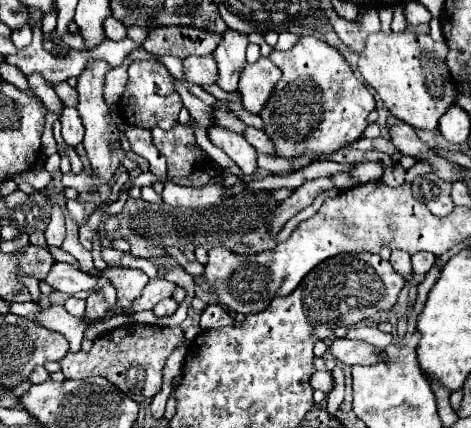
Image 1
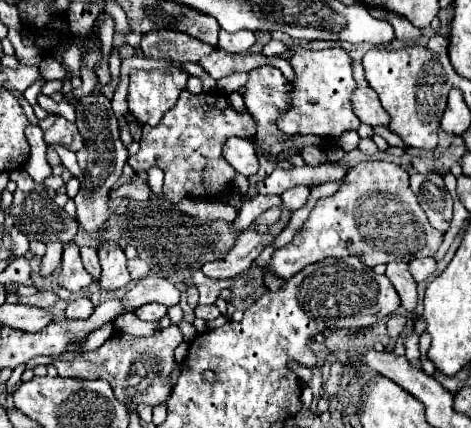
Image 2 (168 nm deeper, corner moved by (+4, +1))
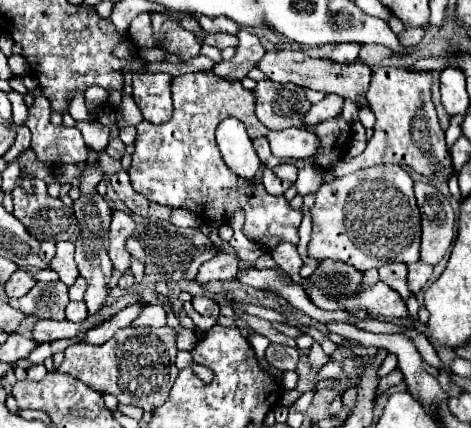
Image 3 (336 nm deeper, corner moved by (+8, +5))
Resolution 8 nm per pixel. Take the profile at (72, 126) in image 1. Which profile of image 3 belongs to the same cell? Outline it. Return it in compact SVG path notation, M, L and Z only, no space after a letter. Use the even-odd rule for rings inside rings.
M36 96L28 108L26 126L32 132L32 150L48 168L64 164L80 164L88 158L88 148L78 128L54 126L50 122L50 104L44 96Z

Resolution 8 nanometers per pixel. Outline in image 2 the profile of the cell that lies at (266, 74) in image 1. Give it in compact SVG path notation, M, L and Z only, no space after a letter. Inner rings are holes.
M260 66L248 72L248 82L244 86L244 104L258 124L256 140L260 146L268 148L274 142L292 140L276 130L276 116L288 108L288 80L274 66Z

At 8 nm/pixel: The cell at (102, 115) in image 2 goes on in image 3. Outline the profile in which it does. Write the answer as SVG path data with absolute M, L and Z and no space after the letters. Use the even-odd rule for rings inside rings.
M86 166L84 176L80 180L82 180L82 186L80 186L82 198L74 202L74 212L78 218L78 226L80 226L80 238L76 240L76 264L80 270L80 276L88 282L86 296L84 296L86 308L90 314L98 314L104 308L106 298L110 294L108 284L110 284L112 272L114 272L112 260L108 256L108 228L110 228L110 220L112 220L112 210L110 210L106 198L96 192L96 184L102 180L102 170L98 170L94 166Z

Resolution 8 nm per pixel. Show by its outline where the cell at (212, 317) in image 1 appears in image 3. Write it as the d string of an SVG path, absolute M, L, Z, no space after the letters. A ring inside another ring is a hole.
M208 296L192 298L192 306L194 306L194 310L196 310L200 316L212 316L212 318L218 318L218 314L220 314L218 302L212 300L212 298L208 298Z

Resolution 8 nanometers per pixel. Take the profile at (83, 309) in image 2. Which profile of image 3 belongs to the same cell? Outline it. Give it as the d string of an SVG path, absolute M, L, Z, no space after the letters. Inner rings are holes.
M70 302L66 308L66 318L70 322L84 322L88 318L88 310L84 302Z

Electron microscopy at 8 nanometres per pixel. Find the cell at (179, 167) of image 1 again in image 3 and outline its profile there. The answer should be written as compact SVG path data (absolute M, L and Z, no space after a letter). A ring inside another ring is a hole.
M210 70L176 76L172 80L172 88L172 120L158 126L142 120L136 126L136 152L132 154L132 166L128 170L132 188L138 194L146 196L150 202L170 208L186 208L198 214L204 222L228 224L236 210L244 210L246 220L242 232L248 240L260 242L262 238L276 236L280 242L298 244L298 226L302 220L302 212L290 208L284 196L272 196L264 190L262 184L240 180L234 172L230 172L216 146L214 132L224 118L234 116L246 124L250 138L266 136L274 156L294 160L308 160L316 156L320 146L318 136L310 128L290 128L282 132L268 130L262 122L258 122L254 114L254 92L242 88L240 80L230 82Z

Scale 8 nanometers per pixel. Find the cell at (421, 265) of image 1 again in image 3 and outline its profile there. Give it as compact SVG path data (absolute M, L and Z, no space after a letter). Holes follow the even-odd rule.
M420 262L408 264L408 288L410 288L410 292L418 294L430 276L432 276L430 264L420 264Z

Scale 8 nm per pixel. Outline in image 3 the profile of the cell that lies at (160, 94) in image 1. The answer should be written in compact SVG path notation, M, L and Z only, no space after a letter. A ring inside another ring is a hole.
M134 74L132 98L144 120L160 124L172 118L172 76L168 74Z

